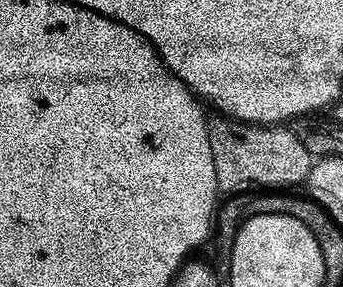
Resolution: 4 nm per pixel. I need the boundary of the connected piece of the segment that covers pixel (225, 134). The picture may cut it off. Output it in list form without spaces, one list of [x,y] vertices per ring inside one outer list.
[[[218,116],[209,123],[212,160],[216,164],[218,189],[223,195],[234,196],[241,190],[258,188],[298,188],[310,175],[312,156],[298,139],[297,133],[285,125],[253,126]]]

